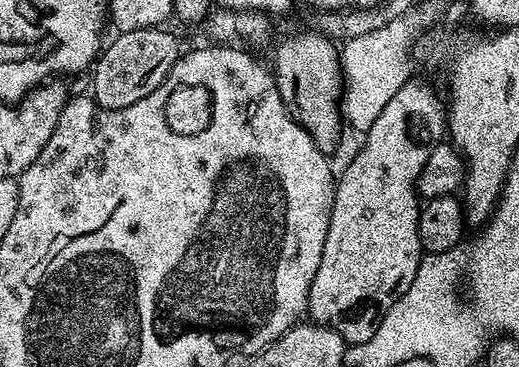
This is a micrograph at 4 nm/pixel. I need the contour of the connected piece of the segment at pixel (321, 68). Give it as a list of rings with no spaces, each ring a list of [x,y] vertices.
[[[320,31],[313,33],[297,33],[286,41],[277,45],[277,54],[271,60],[273,75],[277,79],[280,94],[283,95],[285,106],[289,108],[293,118],[315,139],[317,146],[326,151],[332,151],[341,137],[341,125],[343,129],[343,116],[341,114],[341,103],[343,101],[343,72],[339,49],[330,38],[324,37]]]

